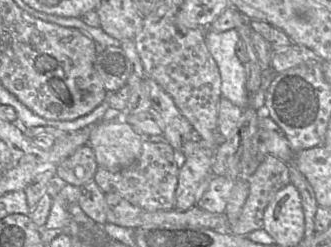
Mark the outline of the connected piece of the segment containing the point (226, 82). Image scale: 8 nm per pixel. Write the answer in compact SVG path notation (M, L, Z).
M209 29L205 34L207 48L219 69L222 96L243 109L250 104L250 98L245 87L244 64L235 54L239 39L235 29L223 32Z

